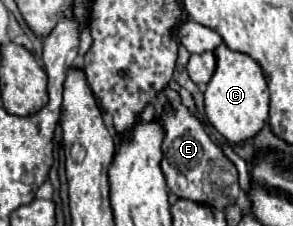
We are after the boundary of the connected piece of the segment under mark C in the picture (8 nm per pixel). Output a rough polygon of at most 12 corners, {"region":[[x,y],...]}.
{"region":[[216,48],[204,92],[210,124],[234,146],[268,120],[268,86],[246,54]]}

